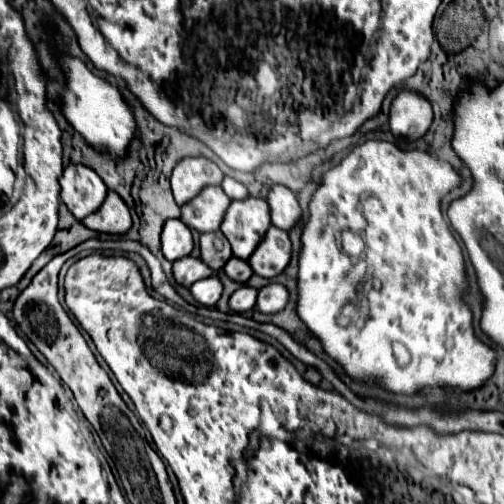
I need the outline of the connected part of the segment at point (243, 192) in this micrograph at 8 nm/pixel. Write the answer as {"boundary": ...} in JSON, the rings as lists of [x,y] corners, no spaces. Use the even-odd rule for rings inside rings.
{"boundary":[[[225,177],[223,183],[221,183],[221,187],[223,187],[223,191],[227,193],[229,199],[243,199],[243,197],[249,195],[249,193],[247,193],[247,187],[241,185],[239,181],[231,179],[231,177]]]}

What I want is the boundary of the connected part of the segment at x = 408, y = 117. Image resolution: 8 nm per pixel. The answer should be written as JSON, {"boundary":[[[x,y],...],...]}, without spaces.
{"boundary":[[[401,91],[391,105],[389,129],[399,141],[417,141],[421,139],[433,119],[429,101],[413,91]]]}

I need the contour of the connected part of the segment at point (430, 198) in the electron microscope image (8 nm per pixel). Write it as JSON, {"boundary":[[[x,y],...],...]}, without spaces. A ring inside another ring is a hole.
{"boundary":[[[367,141],[327,171],[323,185],[315,191],[309,203],[311,217],[301,235],[303,251],[299,255],[297,313],[321,339],[323,349],[335,357],[353,379],[379,383],[393,393],[411,395],[425,385],[471,391],[481,387],[493,373],[495,351],[473,333],[471,311],[461,299],[467,285],[463,253],[439,207],[441,197],[451,187],[457,187],[459,181],[451,165],[433,159],[429,153],[401,151],[387,141]],[[359,287],[369,301],[365,323],[363,327],[357,327],[357,323],[341,325],[339,317],[355,317],[357,313],[351,299]],[[393,343],[401,343],[409,351],[411,359],[407,365],[399,365]]]}

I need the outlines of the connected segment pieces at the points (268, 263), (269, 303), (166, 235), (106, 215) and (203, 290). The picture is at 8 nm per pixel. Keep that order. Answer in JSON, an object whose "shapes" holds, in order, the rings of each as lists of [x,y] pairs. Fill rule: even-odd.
{"shapes":[[[[271,227],[255,253],[249,257],[249,265],[261,277],[277,277],[291,261],[291,241],[283,229]]],[[[271,283],[259,291],[257,309],[261,313],[279,313],[289,303],[289,291],[281,283]]],[[[169,219],[163,227],[161,235],[161,251],[165,259],[177,261],[181,257],[191,255],[193,251],[193,235],[191,229],[181,219]]],[[[109,191],[103,205],[95,213],[87,215],[83,219],[83,223],[93,231],[115,233],[115,235],[127,233],[133,225],[129,207],[125,205],[125,201],[115,191]]],[[[207,277],[207,279],[201,279],[201,281],[193,283],[189,287],[189,291],[195,297],[195,301],[199,301],[201,305],[213,307],[223,295],[223,283],[217,277]]]]}

